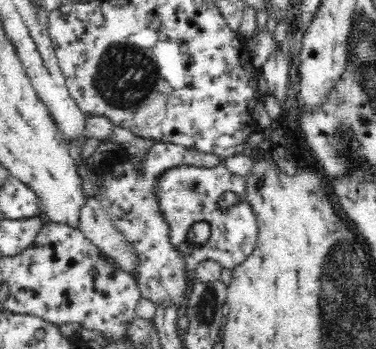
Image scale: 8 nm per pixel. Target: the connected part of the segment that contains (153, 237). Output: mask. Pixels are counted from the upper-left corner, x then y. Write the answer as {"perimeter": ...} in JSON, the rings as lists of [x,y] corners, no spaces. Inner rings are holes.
{"perimeter":[[[155,141],[139,160],[134,160],[121,147],[111,165],[104,163],[100,167],[94,167],[94,177],[102,183],[96,187],[96,195],[92,196],[98,200],[102,210],[114,223],[114,228],[134,250],[138,265],[133,269],[133,277],[137,280],[142,298],[157,305],[167,303],[174,309],[182,310],[190,295],[193,279],[193,274],[186,268],[185,257],[171,243],[170,223],[158,202],[158,179],[166,171],[179,165],[213,166],[222,161],[218,155],[199,153],[178,144]]]}

